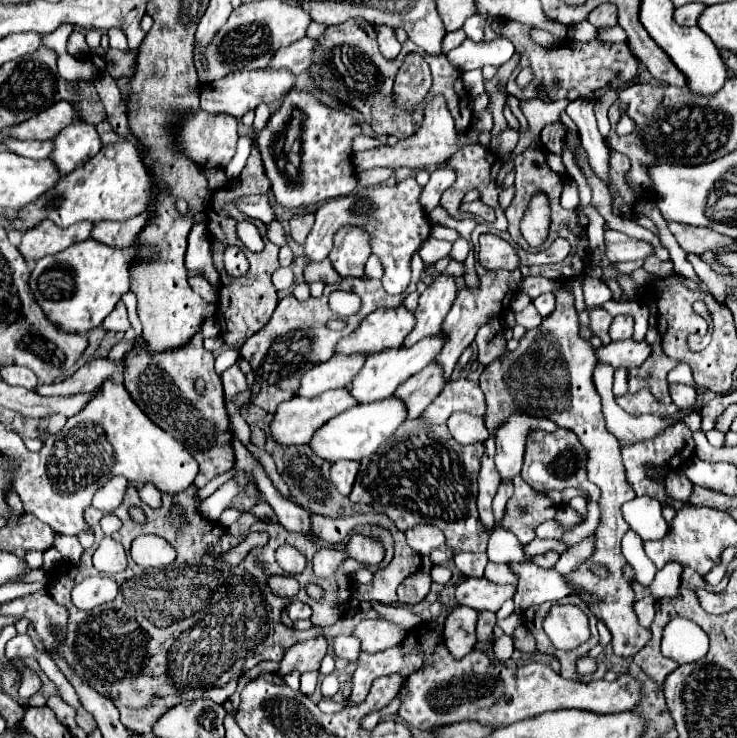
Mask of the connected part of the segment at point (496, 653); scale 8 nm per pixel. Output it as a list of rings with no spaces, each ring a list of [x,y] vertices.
[[[503,633],[501,637],[495,641],[495,647],[493,647],[493,657],[495,657],[495,663],[505,663],[511,655],[513,655],[515,647],[513,647],[513,641],[507,633]]]

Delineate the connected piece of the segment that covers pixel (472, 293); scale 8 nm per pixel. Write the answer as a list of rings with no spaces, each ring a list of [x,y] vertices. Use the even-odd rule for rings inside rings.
[[[478,224],[477,227],[471,233],[471,243],[475,252],[477,275],[479,275],[479,287],[471,289],[471,287],[463,287],[459,293],[457,293],[457,299],[453,303],[453,307],[449,309],[447,317],[445,317],[445,323],[443,323],[443,331],[447,335],[447,341],[445,341],[445,347],[441,351],[441,355],[437,355],[437,363],[441,363],[445,367],[445,379],[449,379],[455,363],[459,361],[459,355],[463,353],[463,349],[467,345],[473,343],[479,327],[483,323],[489,323],[493,319],[493,315],[497,315],[499,311],[503,313],[507,307],[505,303],[511,301],[513,293],[519,293],[519,285],[523,281],[523,275],[519,269],[515,271],[505,271],[505,269],[499,269],[499,271],[491,271],[491,269],[485,269],[481,267],[477,259],[477,250],[479,244],[479,236],[488,233],[488,226],[486,224]]]

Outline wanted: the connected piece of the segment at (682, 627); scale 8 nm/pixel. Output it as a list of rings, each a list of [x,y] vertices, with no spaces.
[[[673,619],[663,629],[661,651],[679,665],[701,659],[709,651],[709,639],[703,629],[687,619]]]

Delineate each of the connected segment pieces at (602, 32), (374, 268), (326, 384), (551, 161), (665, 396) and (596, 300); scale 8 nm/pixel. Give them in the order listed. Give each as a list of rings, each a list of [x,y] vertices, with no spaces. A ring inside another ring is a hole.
[[[617,25],[617,27],[611,27],[611,29],[599,29],[599,37],[597,37],[597,39],[617,43],[617,41],[625,41],[625,33],[623,33],[623,29]]]
[[[371,255],[367,265],[365,265],[365,277],[373,277],[373,279],[383,277],[383,267],[381,267],[381,263],[379,263],[379,259],[375,255]]]
[[[333,355],[329,361],[321,363],[321,367],[317,365],[303,375],[297,395],[315,397],[323,391],[345,387],[361,371],[365,361],[367,355]]]
[[[547,153],[547,163],[549,167],[561,176],[568,176],[567,170],[563,165],[562,158],[554,153]]]
[[[651,327],[645,339],[653,345],[653,353],[641,367],[629,371],[629,393],[635,393],[639,389],[649,389],[657,397],[657,401],[669,405],[673,401],[667,387],[667,373],[675,367],[675,359],[669,359],[663,353],[661,335],[657,329]]]
[[[585,277],[583,279],[583,295],[585,295],[585,303],[587,307],[599,307],[601,303],[605,303],[607,299],[611,299],[611,291],[607,287],[607,283],[599,277]]]

